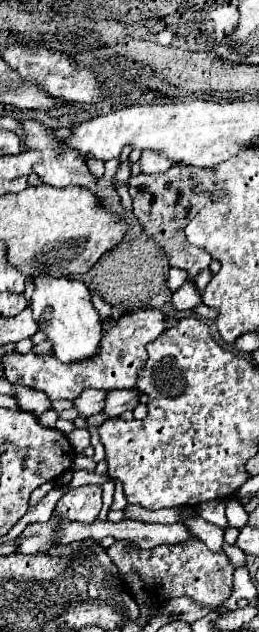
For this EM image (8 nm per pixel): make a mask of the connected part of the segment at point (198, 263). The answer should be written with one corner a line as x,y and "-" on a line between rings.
174,164
170,170
166,170
166,180
164,180
164,174
130,176
128,190
130,190
130,196
134,200
134,204
132,204
134,216
138,218
142,230
162,246
162,250
168,256
170,266
184,268
188,272
188,280
190,282
196,280
196,276
210,266
212,258
206,250
194,250
186,244
184,228
190,222
190,218
198,210
202,210
202,206
206,204
206,198
210,198
214,192
212,170

